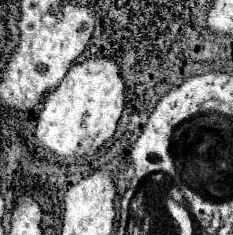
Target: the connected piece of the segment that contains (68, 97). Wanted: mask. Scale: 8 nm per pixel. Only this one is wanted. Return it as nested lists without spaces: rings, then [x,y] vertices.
[[[92,57],[82,63],[74,63],[62,83],[46,95],[36,127],[36,139],[42,143],[42,147],[56,155],[64,155],[66,159],[92,155],[114,135],[122,109],[124,79],[116,59]]]

